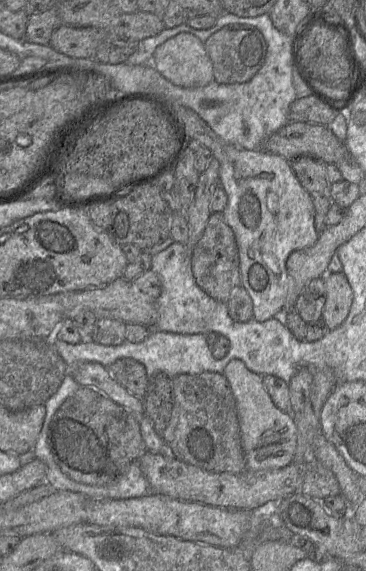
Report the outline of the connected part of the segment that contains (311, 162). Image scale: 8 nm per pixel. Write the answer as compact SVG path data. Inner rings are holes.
M301 156L290 161L293 172L303 188L309 193L329 196L329 183L324 162L310 156Z

